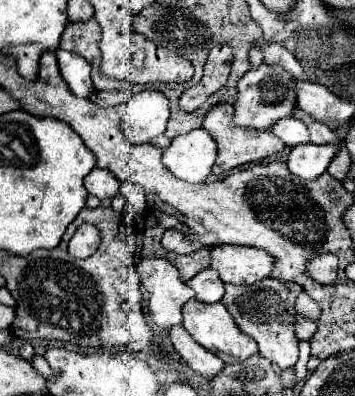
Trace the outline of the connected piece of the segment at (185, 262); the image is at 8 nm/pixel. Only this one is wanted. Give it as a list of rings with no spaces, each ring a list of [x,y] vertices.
[[[203,247],[195,253],[189,253],[189,255],[175,255],[175,253],[167,253],[165,257],[177,267],[179,275],[183,281],[189,281],[191,277],[195,277],[201,269],[207,269],[209,267],[209,249]]]

